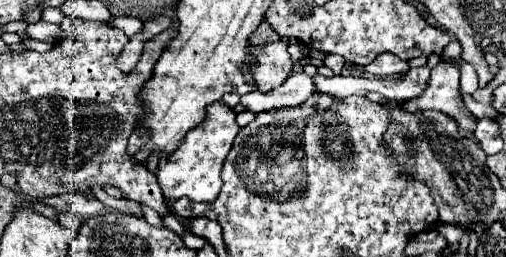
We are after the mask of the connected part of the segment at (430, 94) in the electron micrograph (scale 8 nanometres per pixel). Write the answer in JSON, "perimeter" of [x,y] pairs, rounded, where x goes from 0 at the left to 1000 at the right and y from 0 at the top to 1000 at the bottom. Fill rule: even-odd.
{"perimeter":[[[875,230],[852,268],[852,300],[836,362],[828,377],[796,393],[792,416],[796,432],[872,424],[875,440],[891,447],[907,479],[907,494],[923,494],[927,518],[939,510],[943,463],[919,416],[907,354],[907,261]]]}

